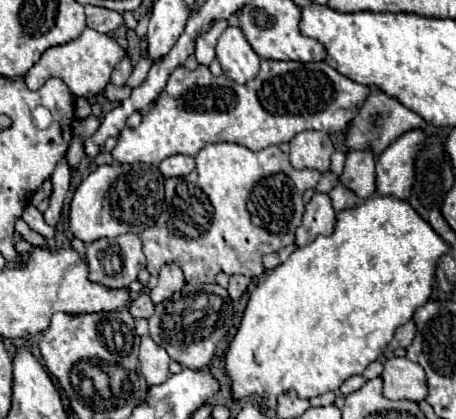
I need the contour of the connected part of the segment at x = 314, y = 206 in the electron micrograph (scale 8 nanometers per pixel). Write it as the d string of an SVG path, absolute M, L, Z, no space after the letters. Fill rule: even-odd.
M316 193L306 205L302 225L296 231L296 245L306 247L310 239L316 239L318 235L330 235L330 231L334 231L334 219L336 211L332 207L330 195Z

